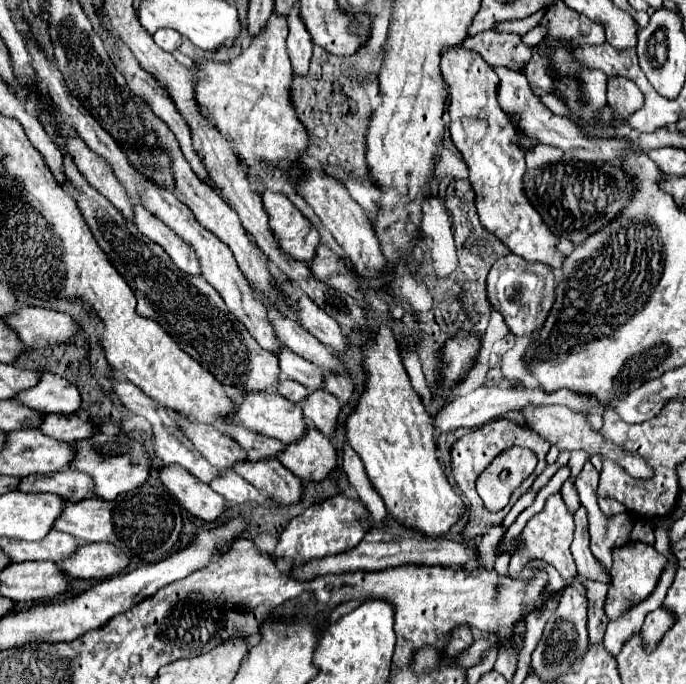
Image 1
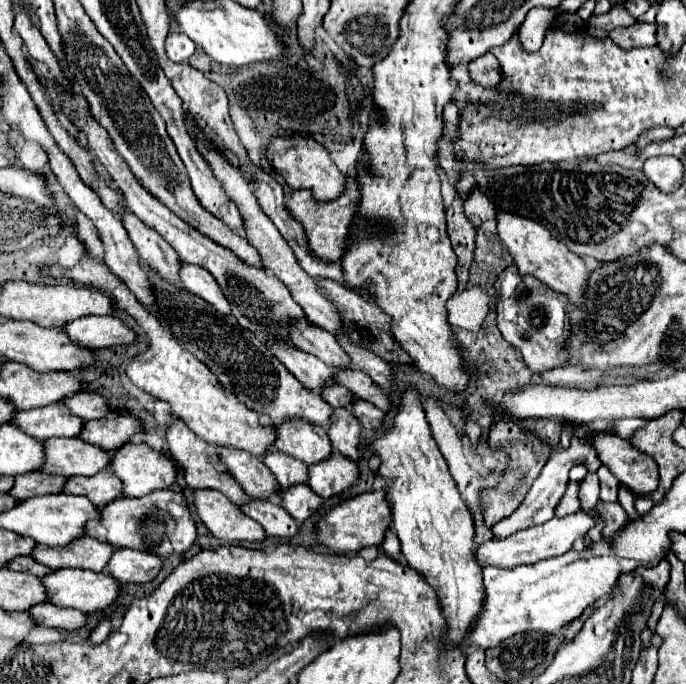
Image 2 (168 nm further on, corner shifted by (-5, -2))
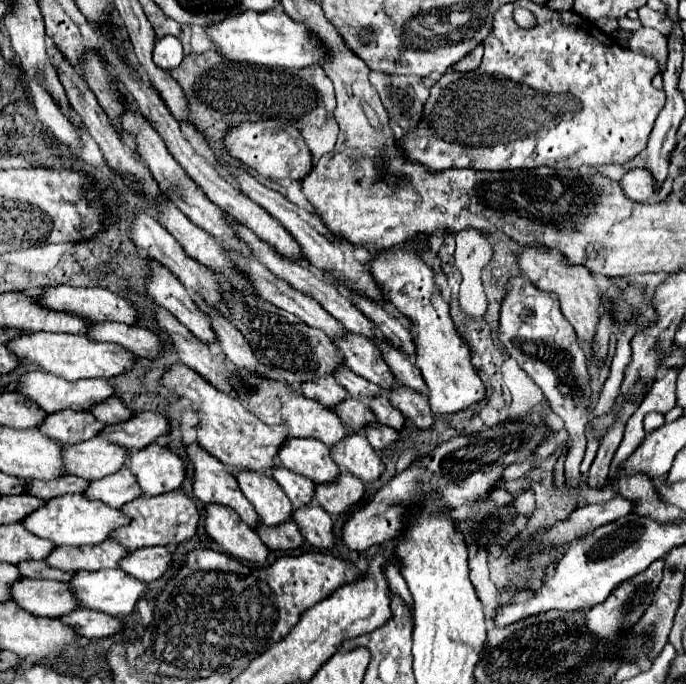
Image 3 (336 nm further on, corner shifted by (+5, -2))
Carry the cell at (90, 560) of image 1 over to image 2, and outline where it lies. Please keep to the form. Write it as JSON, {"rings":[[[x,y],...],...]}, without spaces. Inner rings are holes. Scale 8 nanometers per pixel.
{"rings":[[[116,549],[106,567],[120,583],[148,583],[162,569],[162,559],[148,551]]]}

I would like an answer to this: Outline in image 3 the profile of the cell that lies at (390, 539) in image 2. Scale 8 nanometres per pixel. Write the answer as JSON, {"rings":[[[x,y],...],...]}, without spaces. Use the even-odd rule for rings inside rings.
{"rings":[[[386,563],[384,567],[386,567],[386,569],[384,569],[384,575],[386,575],[388,583],[390,583],[390,591],[396,593],[396,595],[400,595],[400,597],[408,603],[408,607],[412,607],[412,595],[410,595],[410,591],[408,591],[406,581],[404,581],[404,577],[400,575],[398,567],[394,567],[392,563]]]}

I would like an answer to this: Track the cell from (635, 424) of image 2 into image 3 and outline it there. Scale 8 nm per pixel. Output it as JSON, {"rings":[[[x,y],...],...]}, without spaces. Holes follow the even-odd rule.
{"rings":[[[650,412],[643,421],[644,430],[650,433],[664,424],[664,415],[657,412]]]}

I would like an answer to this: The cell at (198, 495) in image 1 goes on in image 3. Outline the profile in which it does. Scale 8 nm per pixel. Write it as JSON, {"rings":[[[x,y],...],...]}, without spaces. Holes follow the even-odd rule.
{"rings":[[[206,505],[206,533],[224,547],[228,555],[262,565],[268,557],[268,547],[260,537],[226,505]]]}

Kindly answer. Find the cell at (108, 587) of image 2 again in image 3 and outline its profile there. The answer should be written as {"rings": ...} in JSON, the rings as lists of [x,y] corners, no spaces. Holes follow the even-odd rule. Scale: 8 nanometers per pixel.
{"rings":[[[100,569],[100,571],[78,571],[74,577],[68,581],[68,585],[74,591],[74,597],[78,599],[80,607],[84,609],[94,609],[108,613],[112,617],[124,617],[134,611],[134,605],[138,597],[144,593],[146,585],[140,583],[138,579],[132,579],[120,569]]]}

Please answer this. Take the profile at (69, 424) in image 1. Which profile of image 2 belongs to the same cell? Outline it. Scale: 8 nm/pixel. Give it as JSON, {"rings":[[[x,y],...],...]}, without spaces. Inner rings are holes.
{"rings":[[[110,415],[104,419],[94,419],[88,421],[80,439],[84,439],[86,443],[98,445],[100,449],[106,451],[116,451],[122,443],[128,443],[134,435],[142,433],[144,425],[140,419],[132,417],[132,415]]]}

